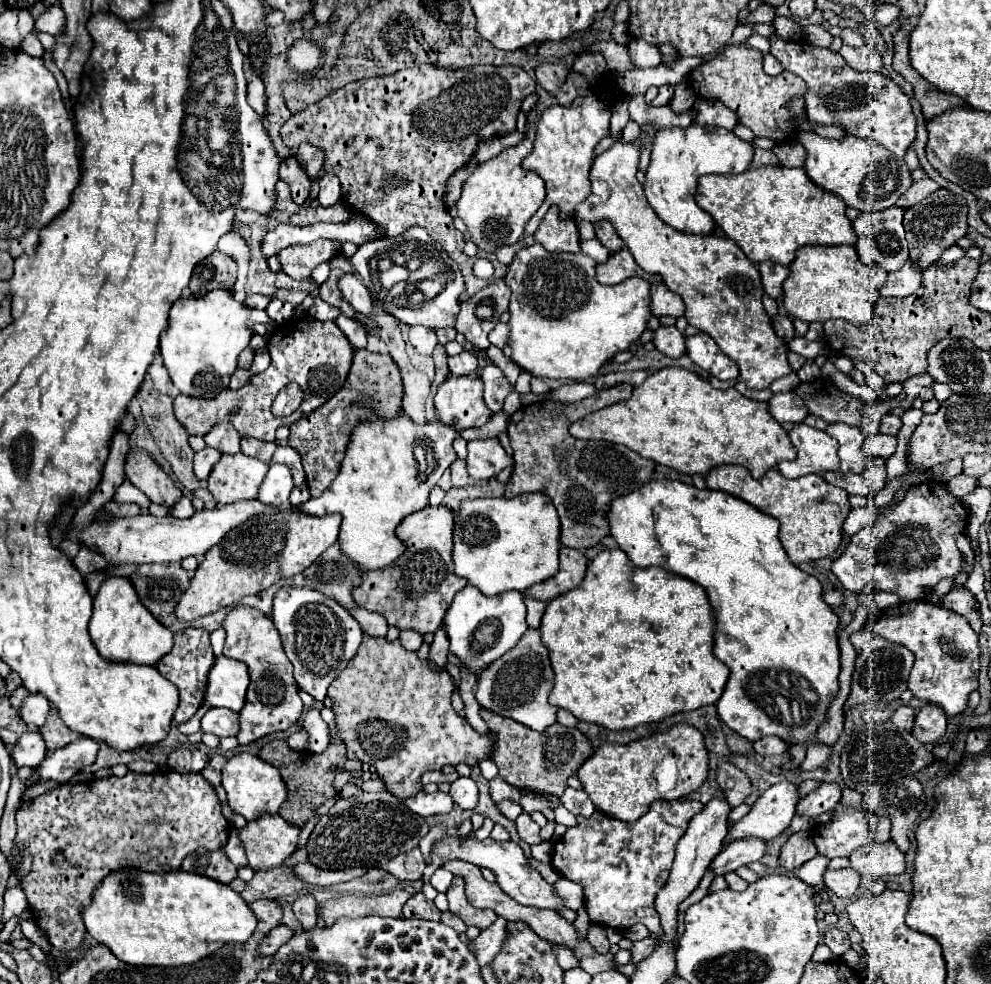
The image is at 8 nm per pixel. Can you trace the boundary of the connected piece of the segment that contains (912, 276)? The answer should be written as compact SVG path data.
M914 262L902 266L902 270L888 274L888 284L880 288L880 296L884 298L906 298L914 294L922 284L922 274L914 270Z

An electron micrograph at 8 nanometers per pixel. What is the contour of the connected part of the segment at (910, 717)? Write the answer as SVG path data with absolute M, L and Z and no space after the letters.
M904 704L904 706L900 706L900 708L896 708L896 710L894 710L894 714L892 714L892 722L894 722L898 728L912 730L912 724L914 724L914 714L916 714L916 710L914 710L912 706Z

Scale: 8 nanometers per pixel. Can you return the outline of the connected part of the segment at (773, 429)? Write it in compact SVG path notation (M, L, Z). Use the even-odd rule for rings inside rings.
M662 368L654 372L644 384L634 388L628 400L574 422L570 434L578 440L624 444L640 456L682 474L706 474L714 466L740 464L758 480L778 462L796 458L788 434L770 418L766 402L746 398L736 388L716 390L710 382L684 368Z

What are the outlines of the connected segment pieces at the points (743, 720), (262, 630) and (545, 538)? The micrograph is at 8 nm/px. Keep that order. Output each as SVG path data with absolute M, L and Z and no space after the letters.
M650 480L650 482L642 484L642 488L636 488L630 494L614 498L610 502L610 510L608 510L606 518L610 522L610 536L628 554L628 558L634 566L642 568L660 566L660 568L666 568L682 578L688 578L688 580L700 584L702 588L706 588L708 600L710 600L712 612L714 612L714 622L716 622L714 624L714 656L730 668L728 684L724 688L722 698L716 704L720 720L750 742L756 742L758 738L764 738L764 736L778 736L790 744L798 744L798 742L806 742L808 746L816 744L816 740L814 740L816 728L824 722L826 708L838 694L838 674L840 674L840 650L838 650L838 640L836 640L838 616L822 600L820 582L814 576L798 570L788 560L786 552L782 550L782 544L778 542L778 520L774 520L768 514L762 514L758 510L752 510L752 506L746 506L746 502L742 502L730 494L722 494L718 490L716 492L714 490L698 490L696 486L688 486L678 480Z
M236 606L224 620L222 628L226 630L226 644L224 644L224 656L240 660L250 670L250 686L246 694L246 706L240 712L240 744L250 744L262 736L284 732L290 726L298 722L302 716L302 700L298 696L298 686L292 676L290 660L286 658L282 650L282 642L278 638L278 632L274 630L274 624L268 616L264 616L256 608L248 606Z
M544 494L462 500L454 514L454 574L468 580L484 596L510 590L524 594L532 584L558 572L558 534L558 512Z

